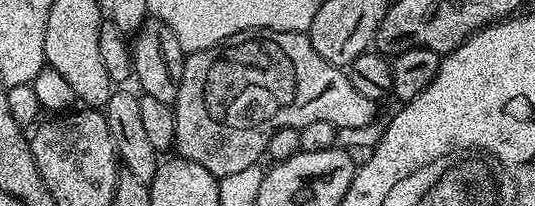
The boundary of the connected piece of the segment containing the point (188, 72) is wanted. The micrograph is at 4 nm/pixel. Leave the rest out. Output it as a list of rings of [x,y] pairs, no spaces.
[[[275,29],[237,33],[231,37],[225,37],[217,45],[189,54],[182,63],[182,74],[178,80],[178,97],[174,100],[173,106],[176,115],[174,149],[177,156],[188,159],[192,163],[200,163],[200,167],[204,167],[211,175],[219,179],[228,175],[236,175],[236,171],[244,171],[244,167],[258,165],[263,160],[268,147],[268,139],[272,139],[272,135],[278,129],[284,127],[303,129],[308,123],[316,123],[317,121],[332,123],[339,131],[362,129],[373,119],[374,109],[376,109],[375,102],[364,99],[364,95],[360,95],[360,91],[356,91],[356,87],[352,87],[349,76],[339,66],[328,63],[320,55],[316,55],[316,47],[312,47],[306,33],[281,33]]]

